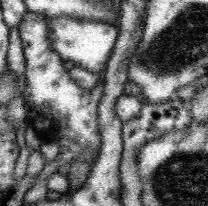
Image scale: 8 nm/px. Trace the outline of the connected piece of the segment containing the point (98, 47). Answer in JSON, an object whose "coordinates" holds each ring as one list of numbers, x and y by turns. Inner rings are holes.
{"coordinates":[[70,16,48,18,46,33,50,49,54,50,64,62,69,66,84,68,86,72,92,72,96,76,102,72,117,37,116,28,111,24,96,22,92,18,70,18]]}

